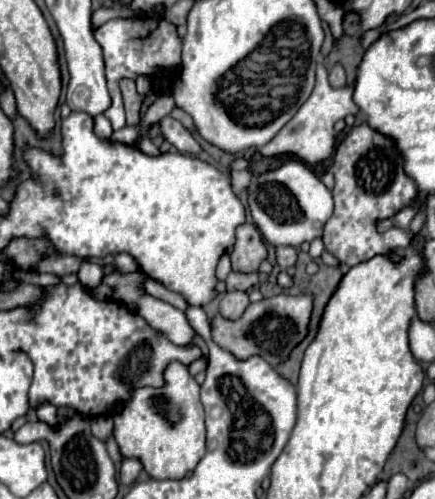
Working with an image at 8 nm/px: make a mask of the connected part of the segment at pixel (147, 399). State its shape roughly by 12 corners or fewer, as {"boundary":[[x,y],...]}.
{"boundary":[[171,362],[113,416],[123,458],[181,480],[205,454],[199,384]]}

